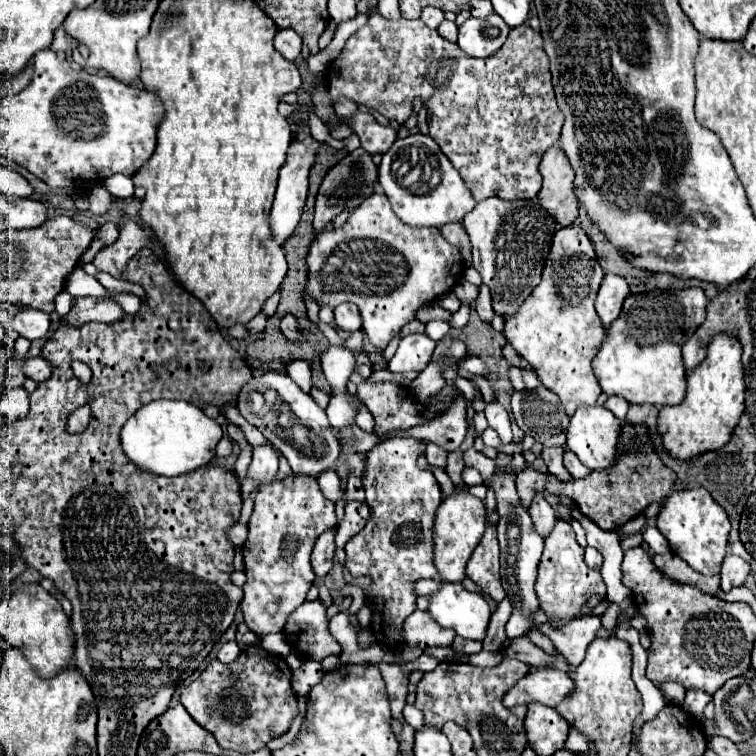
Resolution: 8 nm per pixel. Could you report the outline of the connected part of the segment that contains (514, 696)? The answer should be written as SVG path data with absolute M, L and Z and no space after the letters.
M544 668L536 672L528 672L516 686L512 686L502 704L506 708L518 706L518 704L530 704L540 702L544 706L558 706L566 694L572 690L572 678L566 672Z

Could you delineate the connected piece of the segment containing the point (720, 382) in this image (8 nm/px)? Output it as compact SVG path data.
M716 336L708 344L706 360L688 374L688 392L678 406L664 406L658 414L656 428L664 450L678 460L692 460L704 452L722 448L744 412L744 370L740 362L740 342L732 336Z

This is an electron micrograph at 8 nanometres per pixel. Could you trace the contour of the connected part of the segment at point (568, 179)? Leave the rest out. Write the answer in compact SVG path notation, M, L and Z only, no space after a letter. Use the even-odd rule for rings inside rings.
M552 146L540 162L542 190L538 202L560 224L570 226L578 216L578 200L572 194L572 168L568 158L560 154L558 146Z

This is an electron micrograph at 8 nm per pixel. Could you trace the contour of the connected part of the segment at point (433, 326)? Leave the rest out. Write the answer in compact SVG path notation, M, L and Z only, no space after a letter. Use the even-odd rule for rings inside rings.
M434 320L434 322L428 322L428 324L426 324L426 334L428 334L432 340L444 338L444 336L448 334L448 330L450 330L450 326L448 326L446 322L442 322L442 320Z

